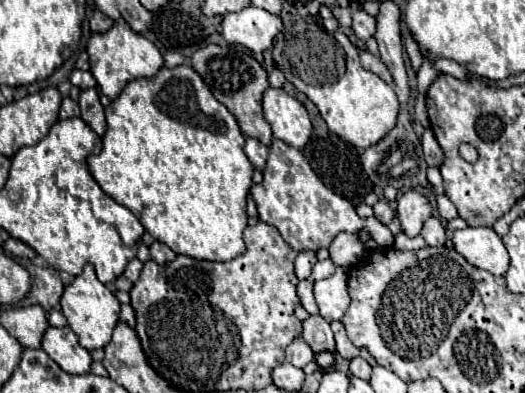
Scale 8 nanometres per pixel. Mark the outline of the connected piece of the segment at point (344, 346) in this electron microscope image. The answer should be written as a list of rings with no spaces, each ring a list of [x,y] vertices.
[[[332,321],[332,331],[334,331],[334,337],[336,337],[336,351],[346,357],[346,359],[352,359],[356,355],[360,355],[360,349],[348,339],[346,335],[346,329],[344,329],[344,323],[342,321]]]

